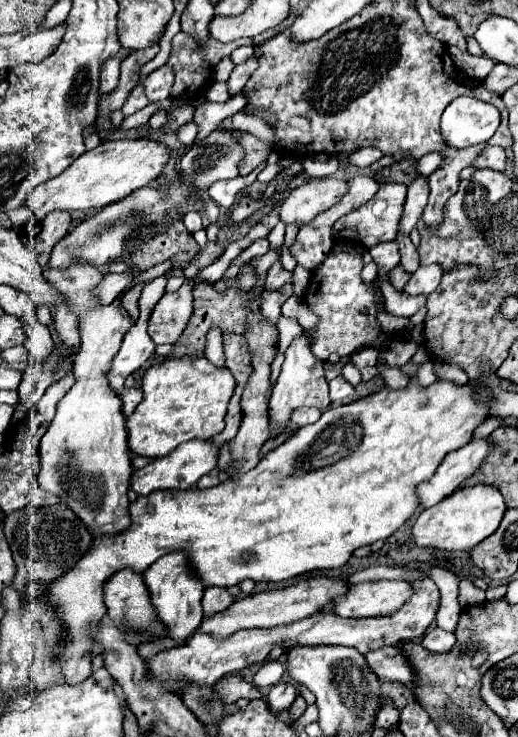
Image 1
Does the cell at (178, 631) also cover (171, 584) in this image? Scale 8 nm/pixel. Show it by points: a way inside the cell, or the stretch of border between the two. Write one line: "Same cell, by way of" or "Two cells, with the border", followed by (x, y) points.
Same cell, by way of (177, 631)

